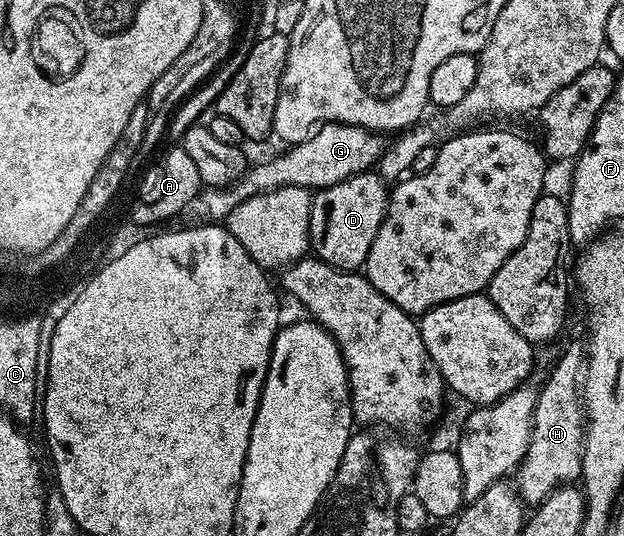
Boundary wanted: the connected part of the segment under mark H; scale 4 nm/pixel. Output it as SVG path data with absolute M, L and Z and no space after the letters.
M572 342L549 372L544 387L539 387L536 406L532 410L532 435L514 474L514 485L529 507L539 506L559 486L575 483L580 477L586 425L582 405L582 371L585 366L585 343Z

